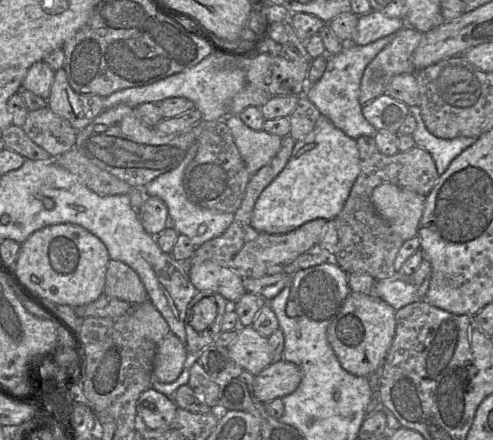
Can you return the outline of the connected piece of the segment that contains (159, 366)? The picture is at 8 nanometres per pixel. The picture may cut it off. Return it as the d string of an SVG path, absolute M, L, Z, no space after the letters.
M170 331L158 344L154 358L153 378L161 383L174 382L188 361L188 350Z

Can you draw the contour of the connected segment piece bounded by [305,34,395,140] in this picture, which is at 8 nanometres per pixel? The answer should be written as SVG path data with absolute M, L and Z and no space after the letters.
M391 34L362 46L346 44L340 53L327 56L327 65L322 77L314 85L306 88L305 96L321 114L352 139L356 140L360 136L374 136L378 131L362 114L362 105L359 102L360 83L367 65L394 37L395 34Z

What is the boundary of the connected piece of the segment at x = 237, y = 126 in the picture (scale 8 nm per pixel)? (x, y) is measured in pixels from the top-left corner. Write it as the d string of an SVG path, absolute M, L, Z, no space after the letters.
M239 115L224 119L245 166L251 175L265 166L280 150L282 137L264 130L255 131L245 125Z

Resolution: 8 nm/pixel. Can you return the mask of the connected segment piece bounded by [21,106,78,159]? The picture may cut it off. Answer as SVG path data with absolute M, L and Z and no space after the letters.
M48 106L29 111L21 128L35 144L46 150L52 159L75 147L78 131L67 120L53 113Z

